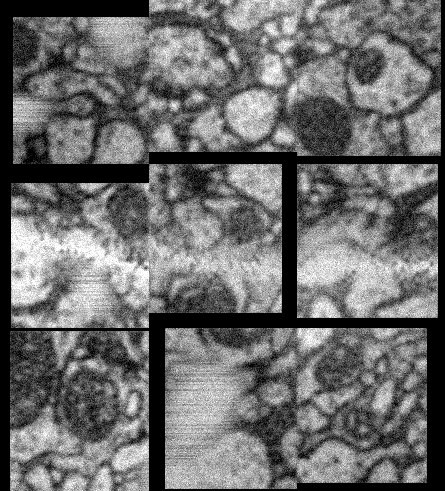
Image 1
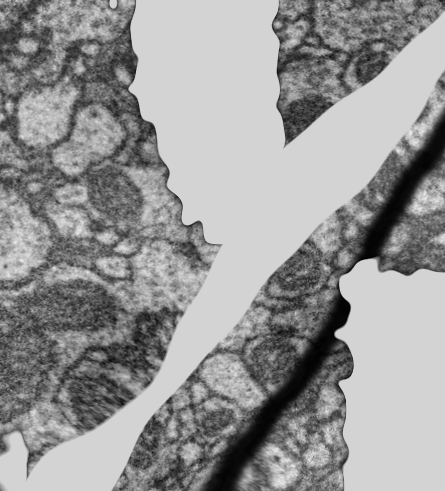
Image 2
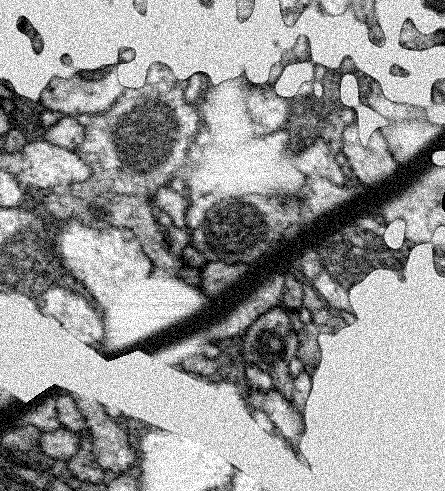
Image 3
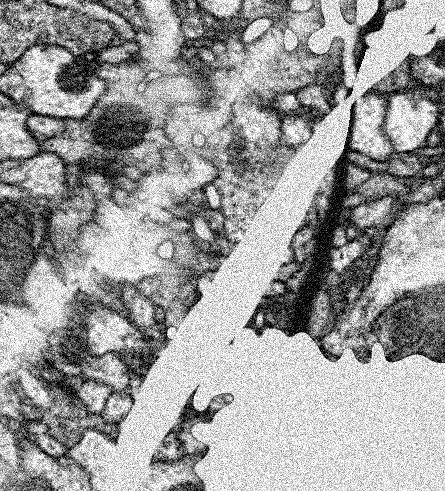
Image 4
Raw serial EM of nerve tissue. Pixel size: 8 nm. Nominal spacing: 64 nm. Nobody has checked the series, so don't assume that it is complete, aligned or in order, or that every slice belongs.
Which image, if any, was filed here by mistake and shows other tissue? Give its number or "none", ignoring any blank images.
none

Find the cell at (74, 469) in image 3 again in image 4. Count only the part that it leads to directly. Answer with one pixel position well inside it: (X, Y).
(168, 448)

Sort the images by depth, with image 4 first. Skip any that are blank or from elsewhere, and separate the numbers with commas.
4, 1, 2, 3

